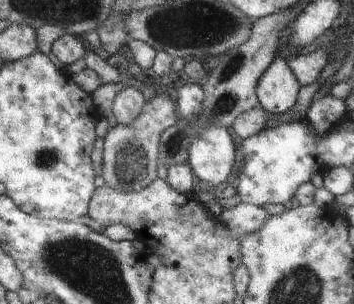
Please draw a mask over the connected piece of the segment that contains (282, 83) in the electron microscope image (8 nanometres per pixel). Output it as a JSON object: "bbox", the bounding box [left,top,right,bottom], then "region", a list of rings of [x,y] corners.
{"bbox":[256,59,301,114],"region":[[[276,59],[256,86],[259,107],[269,114],[287,113],[297,103],[301,88],[285,59]]]}

